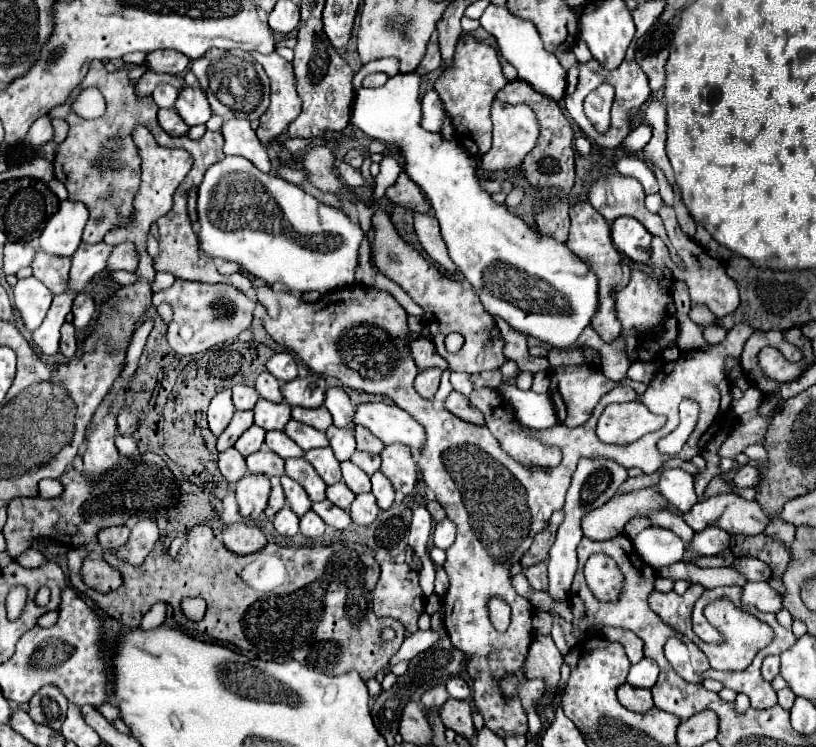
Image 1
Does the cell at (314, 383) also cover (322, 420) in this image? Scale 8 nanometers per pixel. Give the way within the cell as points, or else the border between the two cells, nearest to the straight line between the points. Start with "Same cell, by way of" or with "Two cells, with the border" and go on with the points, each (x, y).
Two cells, with the border (293, 407), (301, 406), (302, 408), (314, 409), (319, 408), (323, 405)

